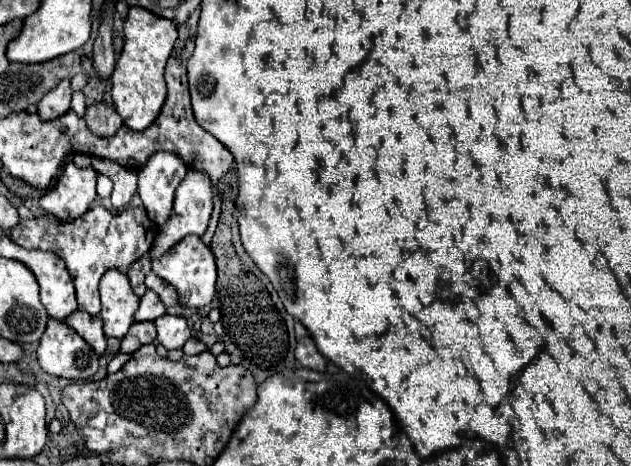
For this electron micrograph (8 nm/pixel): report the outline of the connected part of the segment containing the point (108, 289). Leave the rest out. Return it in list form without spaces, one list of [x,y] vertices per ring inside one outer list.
[[[109,270],[101,278],[101,320],[105,336],[123,338],[133,324],[139,298],[131,290],[129,278],[119,270]]]

